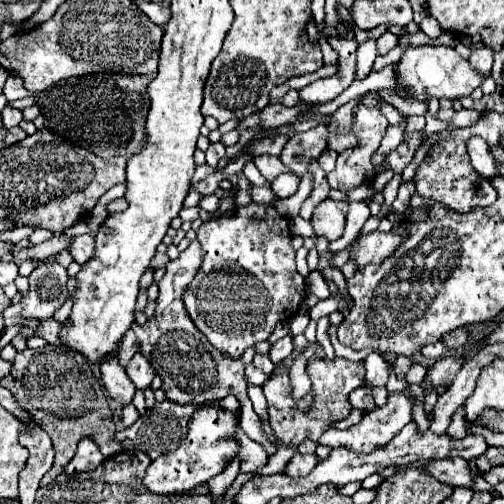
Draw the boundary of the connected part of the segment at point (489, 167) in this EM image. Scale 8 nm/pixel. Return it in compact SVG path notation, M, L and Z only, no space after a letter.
M470 136L466 142L466 150L470 156L470 162L474 166L474 170L480 176L494 176L498 174L496 166L494 166L494 156L486 144L486 140L482 140L480 136Z

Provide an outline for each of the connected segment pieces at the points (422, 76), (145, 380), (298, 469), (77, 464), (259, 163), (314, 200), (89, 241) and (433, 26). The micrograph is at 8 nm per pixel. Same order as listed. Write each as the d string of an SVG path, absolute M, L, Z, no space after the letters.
M448 46L408 48L402 54L400 62L396 64L396 72L398 72L398 84L412 94L408 100L430 100L432 96L454 100L470 96L484 82L484 78L470 66L470 62Z
M134 354L134 358L126 366L126 374L138 390L146 390L152 384L154 376L156 376L154 368L146 362L146 358L142 358L142 354Z
M296 452L286 466L286 474L288 476L306 476L316 464L318 464L318 458L314 454Z
M82 438L82 442L78 444L76 456L68 462L64 472L68 476L80 474L80 472L88 472L88 470L94 470L102 460L104 460L104 456L102 456L100 448L94 444L94 440L92 438Z
M266 154L256 158L256 168L260 170L260 173L268 181L268 184L272 183L272 181L281 173L291 172L290 169L278 160L278 158L274 158L274 156L266 156Z
M316 160L310 162L308 172L312 172L312 176L314 176L314 190L312 190L312 194L310 194L310 196L304 200L304 204L302 204L300 216L302 216L304 220L310 220L310 218L312 218L314 208L316 208L322 200L326 200L326 198L328 198L328 192L330 192L330 186L328 186L328 182L326 182L326 174L324 174L324 170L320 168L320 164L318 164Z
M82 234L82 236L74 236L72 244L68 246L70 256L74 258L74 262L84 264L88 258L92 258L94 254L94 236L90 234Z
M429 15L426 16L419 25L421 31L430 38L437 38L443 33L438 22Z

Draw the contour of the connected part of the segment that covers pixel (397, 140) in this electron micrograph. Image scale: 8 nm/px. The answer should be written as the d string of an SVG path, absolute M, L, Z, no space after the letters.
M406 124L401 126L391 126L387 128L386 134L381 141L381 145L372 157L372 164L377 170L381 170L384 158L403 141L403 132Z

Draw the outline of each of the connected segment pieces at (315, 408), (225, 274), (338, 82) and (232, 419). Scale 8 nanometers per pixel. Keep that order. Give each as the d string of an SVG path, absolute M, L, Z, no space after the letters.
M316 358L316 360L308 362L306 374L312 380L310 394L314 396L308 412L300 412L298 410L298 402L292 396L288 396L288 394L292 394L292 386L290 386L288 362L286 360L278 362L274 372L270 374L270 378L262 386L264 388L264 396L268 400L268 414L270 414L268 424L272 428L274 438L278 440L278 444L282 448L300 446L306 438L316 442L320 438L320 434L330 428L332 422L348 418L348 414L352 410L352 404L350 404L348 396L350 396L352 390L356 390L356 388L360 388L364 384L366 370L364 370L364 362L350 362L350 360L344 360L344 358L334 358L334 360Z
M250 202L248 206L236 206L230 216L202 223L196 233L198 242L204 250L204 258L198 274L190 284L196 286L196 290L186 290L184 304L198 330L204 336L208 336L208 340L218 350L230 354L232 358L240 358L248 346L268 340L274 326L282 320L292 318L304 300L306 280L296 270L296 252L290 242L292 234L288 220L274 206Z
M332 36L328 42L336 52L340 52L340 66L338 66L338 72L334 76L322 78L322 80L312 82L312 84L308 84L308 86L299 90L300 99L309 104L333 100L354 82L356 48L358 48L356 38L342 38L340 40L340 38Z
M208 404L200 406L194 412L194 418L188 422L188 438L182 446L174 452L160 454L146 472L146 486L156 494L174 494L174 492L188 492L198 484L204 484L212 476L220 474L230 460L238 456L240 444L236 442L236 424L238 414L224 410L222 406Z

